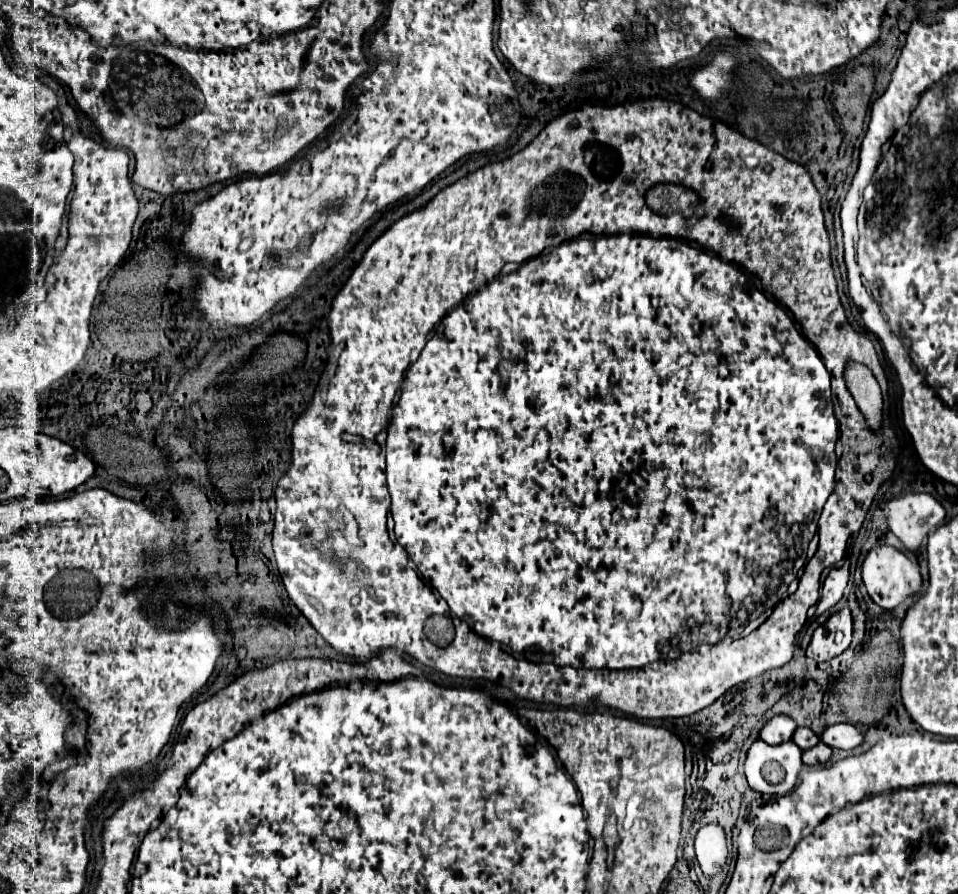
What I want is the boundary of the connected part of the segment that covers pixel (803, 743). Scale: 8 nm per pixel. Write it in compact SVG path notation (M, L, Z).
M798 727L792 739L794 739L794 743L796 743L802 751L806 751L806 749L814 747L814 745L820 741L820 739L816 737L816 733L814 733L812 729L808 729L808 727Z

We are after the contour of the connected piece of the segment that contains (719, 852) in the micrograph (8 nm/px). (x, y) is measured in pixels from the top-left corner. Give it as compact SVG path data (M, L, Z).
M716 823L704 825L696 835L696 859L704 875L716 875L724 869L728 857L724 829Z

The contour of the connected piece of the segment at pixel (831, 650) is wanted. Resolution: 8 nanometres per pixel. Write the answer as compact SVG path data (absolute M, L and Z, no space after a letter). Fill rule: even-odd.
M844 607L814 631L806 655L814 661L828 661L840 655L844 649L848 649L850 641L852 641L852 613L850 607Z

